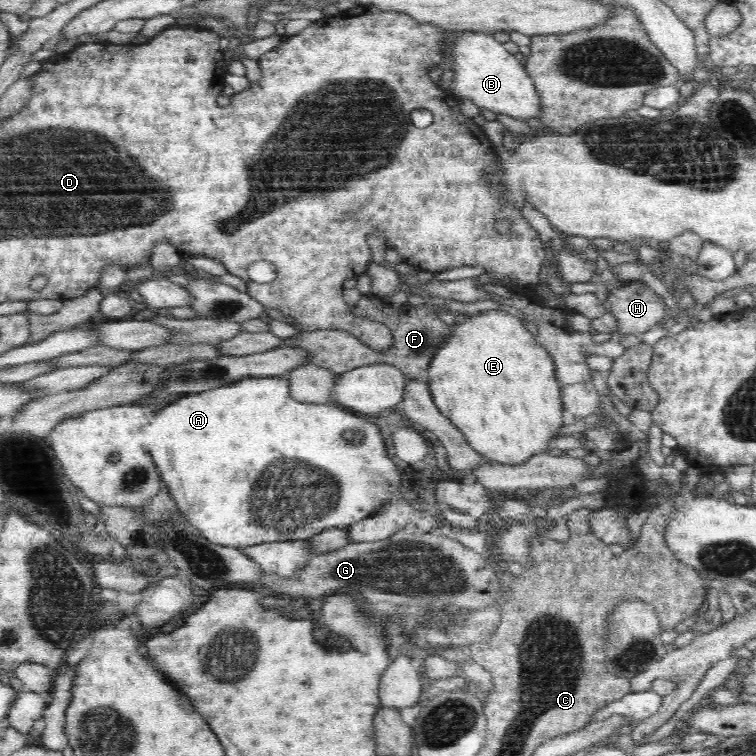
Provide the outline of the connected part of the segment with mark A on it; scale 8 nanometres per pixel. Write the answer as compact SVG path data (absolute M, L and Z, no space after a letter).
M284 376L244 377L228 385L216 387L214 390L179 396L157 411L143 430L145 446L155 459L163 485L170 491L172 501L176 501L176 507L182 512L182 517L188 519L188 523L196 527L202 537L217 545L240 549L256 543L304 541L326 529L349 527L355 522L363 521L364 518L378 513L388 500L397 498L399 494L396 492L402 486L400 472L396 470L396 464L386 454L386 444L378 426L370 424L370 421L366 422L360 413L344 412L336 408L336 404L308 404L297 401L292 398L291 383Z

